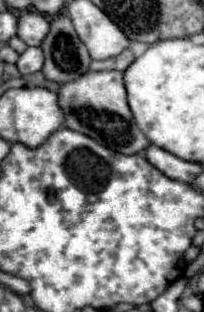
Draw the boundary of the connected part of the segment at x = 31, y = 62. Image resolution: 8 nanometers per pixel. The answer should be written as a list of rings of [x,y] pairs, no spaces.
[[[26,48],[26,52],[20,54],[16,66],[18,66],[18,70],[20,70],[22,76],[28,76],[28,74],[40,72],[42,66],[44,66],[42,50],[40,50],[40,48]]]

